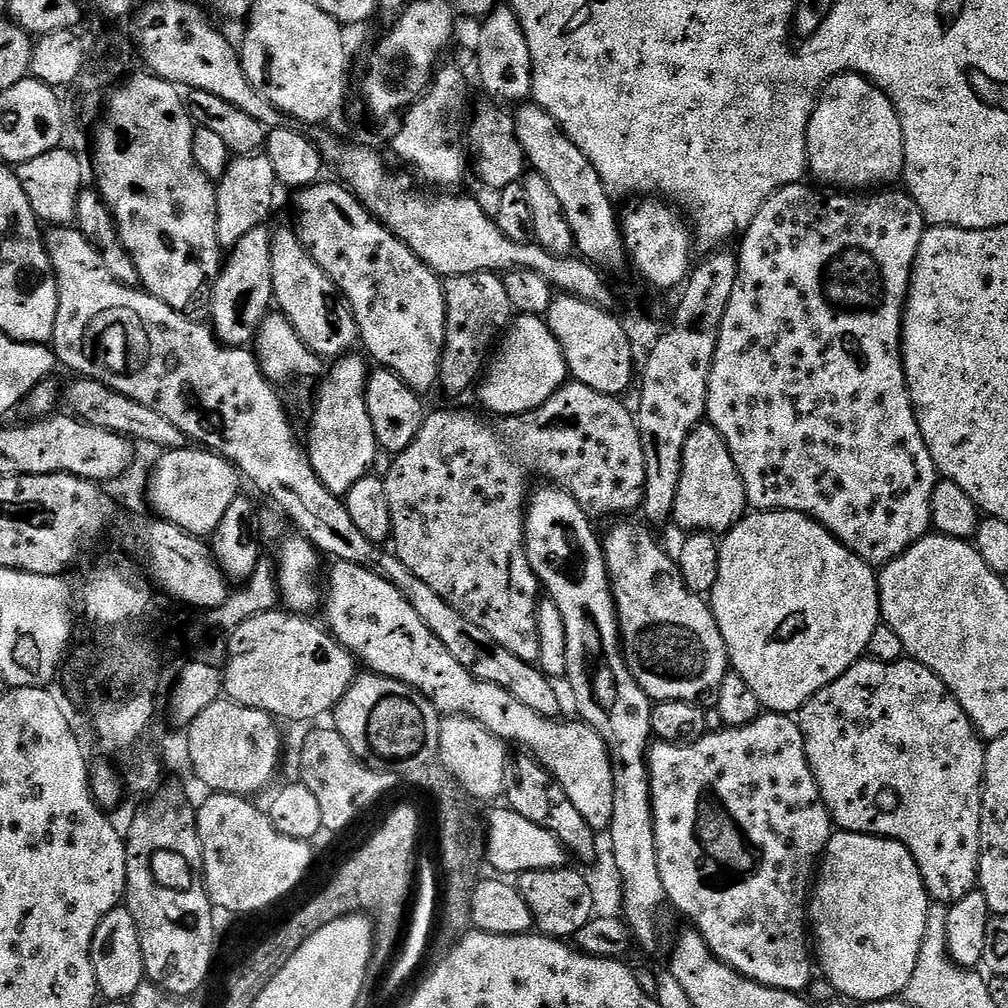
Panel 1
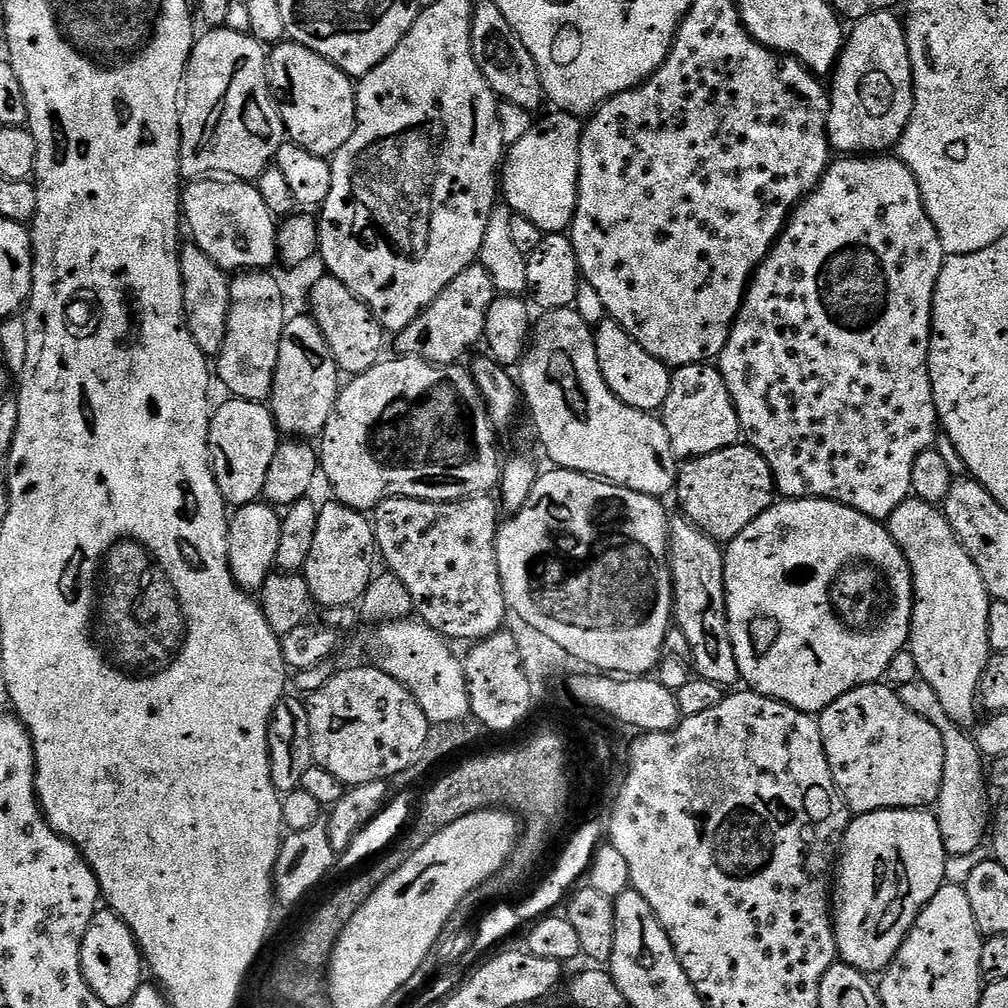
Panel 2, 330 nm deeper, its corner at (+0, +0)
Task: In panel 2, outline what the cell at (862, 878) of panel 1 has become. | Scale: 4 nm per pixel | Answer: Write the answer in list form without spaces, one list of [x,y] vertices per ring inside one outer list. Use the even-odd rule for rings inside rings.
[[[891,808],[881,812],[862,812],[849,819],[840,855],[834,865],[834,891],[830,896],[832,929],[839,959],[865,974],[883,973],[890,966],[894,954],[898,954],[918,914],[945,884],[944,871],[948,863],[950,857],[943,848],[939,822],[931,811]]]

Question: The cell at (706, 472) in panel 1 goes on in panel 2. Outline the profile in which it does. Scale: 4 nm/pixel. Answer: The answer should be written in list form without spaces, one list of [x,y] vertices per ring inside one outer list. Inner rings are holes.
[[[711,363],[682,366],[672,372],[672,385],[670,394],[666,394],[662,419],[666,426],[666,434],[670,434],[670,450],[680,462],[693,460],[696,456],[714,454],[714,450],[726,450],[741,439],[736,407],[726,390],[726,382],[722,378],[719,367]]]

